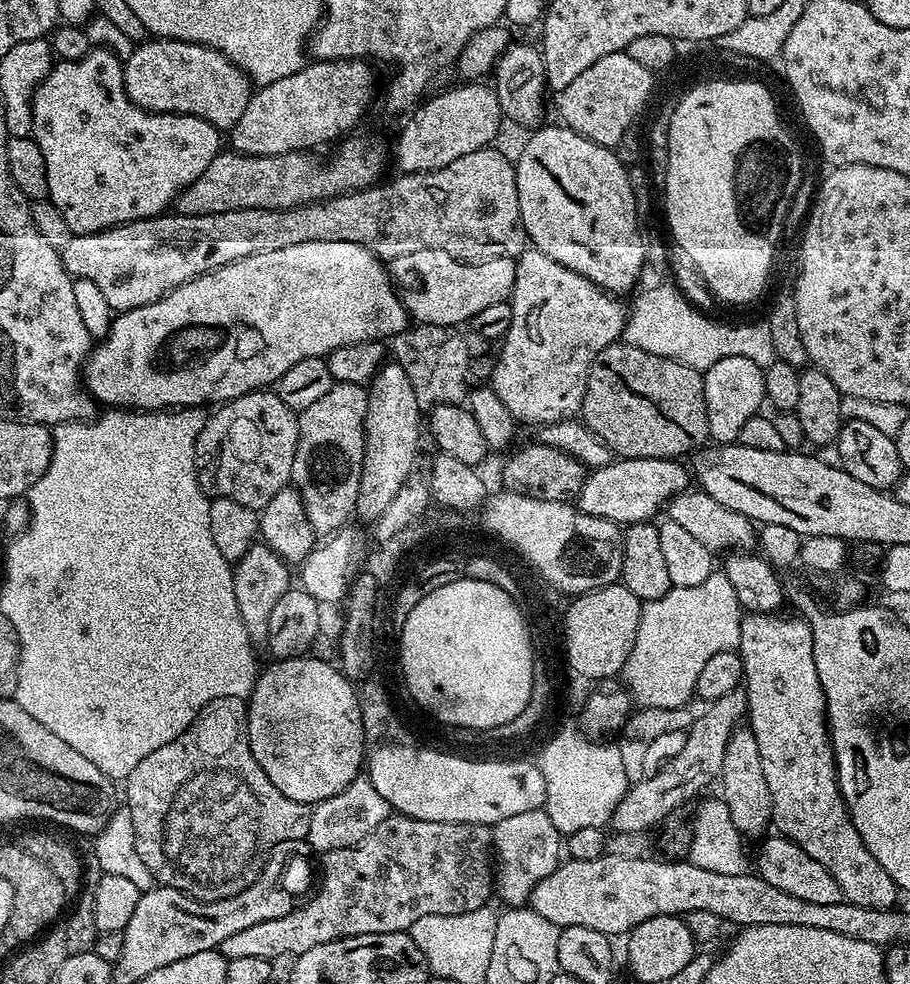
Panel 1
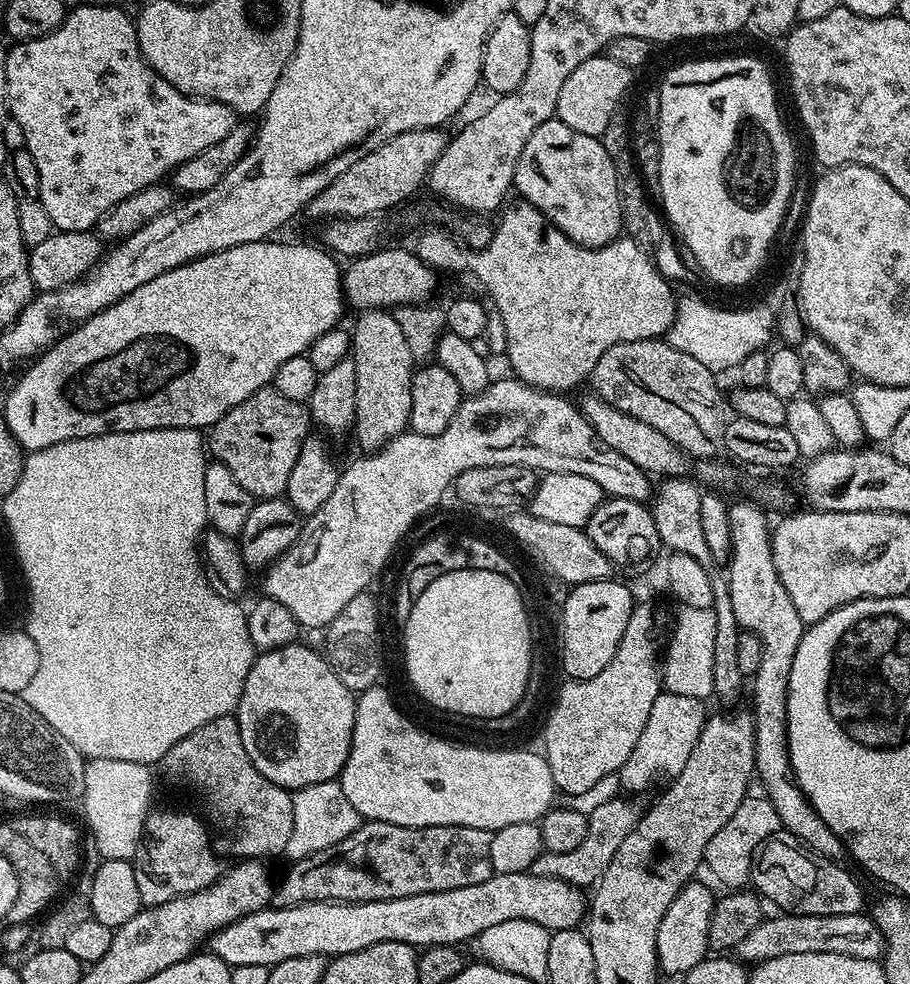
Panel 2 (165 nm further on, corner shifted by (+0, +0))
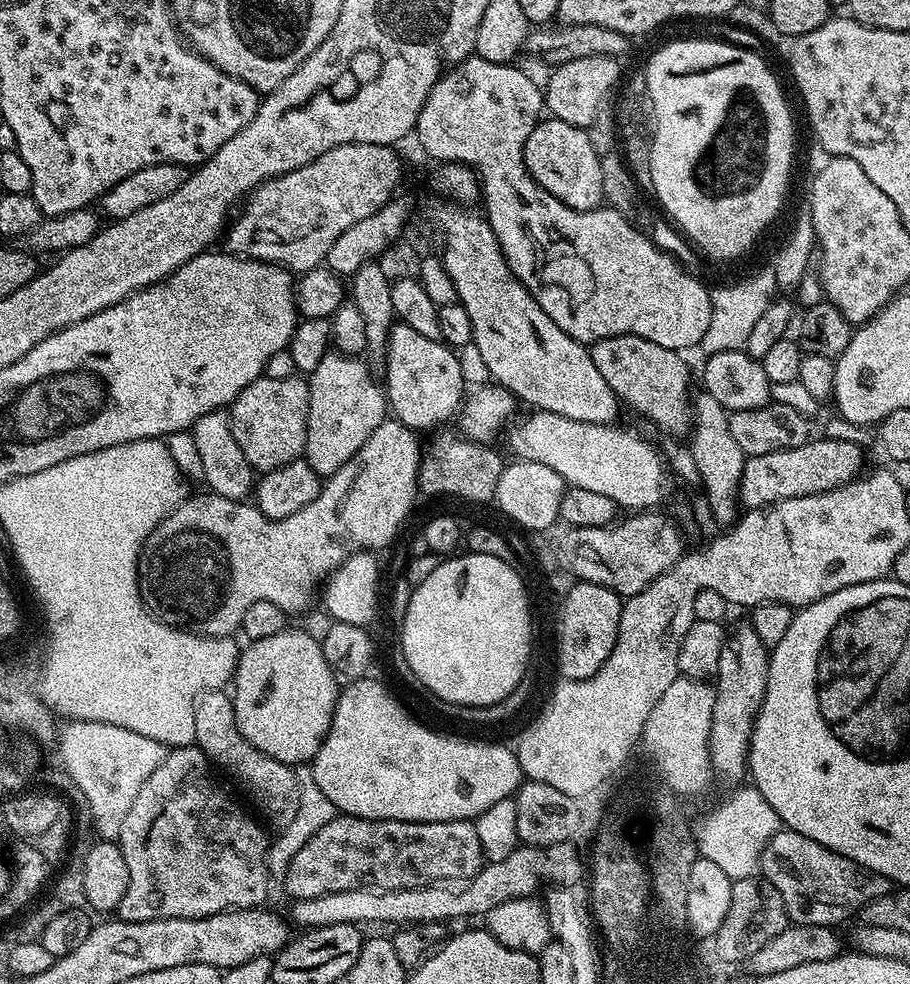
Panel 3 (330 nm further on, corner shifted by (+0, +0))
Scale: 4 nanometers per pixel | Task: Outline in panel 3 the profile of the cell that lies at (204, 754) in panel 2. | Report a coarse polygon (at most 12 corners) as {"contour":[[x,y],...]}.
{"contour":[[224,688],[194,698],[195,747],[273,829],[298,814],[297,769],[238,730]]}

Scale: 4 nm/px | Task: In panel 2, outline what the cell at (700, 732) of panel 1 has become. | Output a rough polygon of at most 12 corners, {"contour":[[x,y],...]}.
{"contour":[[622,799],[588,814],[582,846],[543,851],[536,876],[595,885],[642,808]]}

